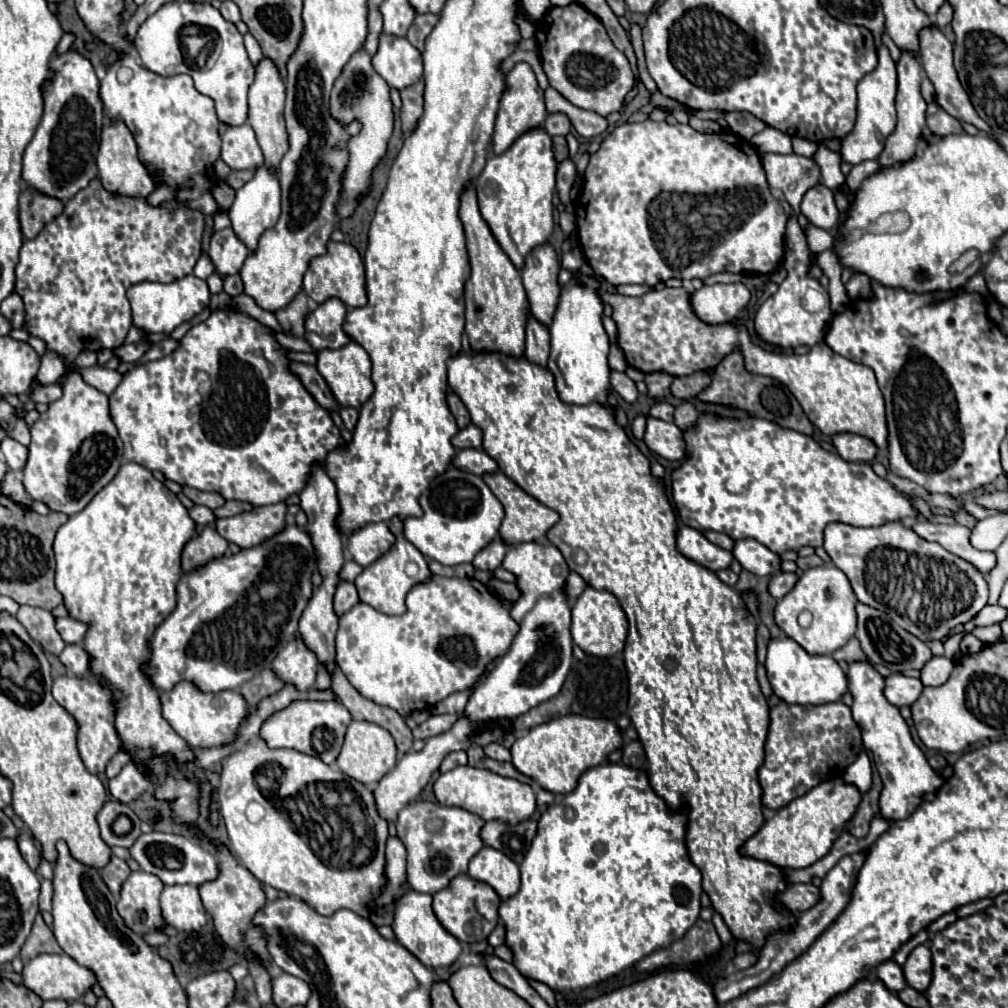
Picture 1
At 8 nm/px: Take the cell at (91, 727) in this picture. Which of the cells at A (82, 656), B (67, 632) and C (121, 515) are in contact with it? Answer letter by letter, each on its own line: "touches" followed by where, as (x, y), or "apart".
A: touches (76, 675)
B: apart
C: touches (116, 709)

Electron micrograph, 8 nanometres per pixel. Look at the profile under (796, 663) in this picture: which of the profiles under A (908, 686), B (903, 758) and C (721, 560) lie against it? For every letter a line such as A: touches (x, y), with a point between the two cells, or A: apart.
A: apart
B: touches (847, 678)
C: apart

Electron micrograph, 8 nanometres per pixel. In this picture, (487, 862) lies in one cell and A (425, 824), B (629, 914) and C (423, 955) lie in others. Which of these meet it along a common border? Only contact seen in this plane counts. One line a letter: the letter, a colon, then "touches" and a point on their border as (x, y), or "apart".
A: touches (472, 858)
B: touches (519, 887)
C: apart

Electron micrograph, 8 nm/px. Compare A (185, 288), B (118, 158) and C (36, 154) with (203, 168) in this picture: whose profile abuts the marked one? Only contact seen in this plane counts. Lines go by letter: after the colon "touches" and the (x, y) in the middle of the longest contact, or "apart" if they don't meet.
A: apart
B: touches (135, 142)
C: touches (101, 101)

